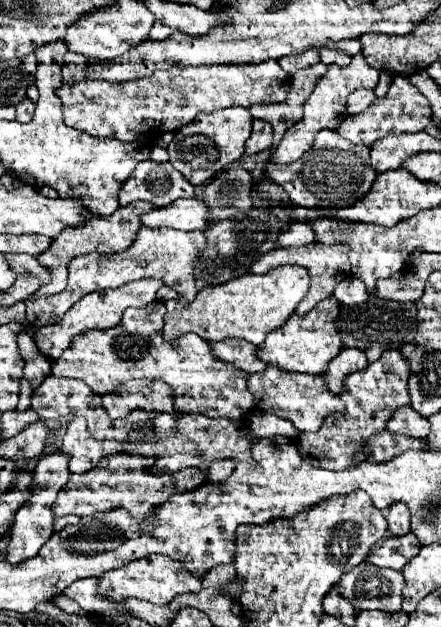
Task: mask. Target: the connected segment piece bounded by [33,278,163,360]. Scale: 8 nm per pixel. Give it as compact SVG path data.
M141 278L141 280L135 280L135 282L127 282L127 284L123 284L115 290L95 290L91 294L85 294L79 302L75 302L75 306L71 306L71 310L67 310L67 314L57 324L37 328L35 334L33 334L33 342L45 356L55 360L55 358L61 356L61 352L65 348L71 346L73 336L77 336L77 334L81 334L89 328L105 330L105 328L117 326L125 308L129 308L129 306L135 306L135 308L147 306L149 302L155 300L155 292L161 286L163 286L163 282L157 280L157 278Z

